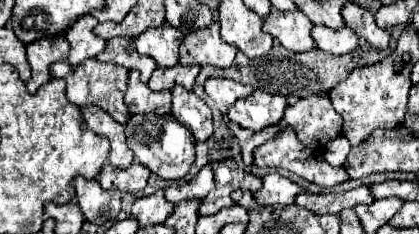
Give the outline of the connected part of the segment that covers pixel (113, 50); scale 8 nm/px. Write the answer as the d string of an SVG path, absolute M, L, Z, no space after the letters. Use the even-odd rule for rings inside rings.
M114 37L106 41L106 49L96 59L106 63L118 63L126 69L138 69L142 75L142 83L148 83L152 71L156 69L156 63L152 61L152 57L140 55L134 49L134 39L128 39L128 37Z

